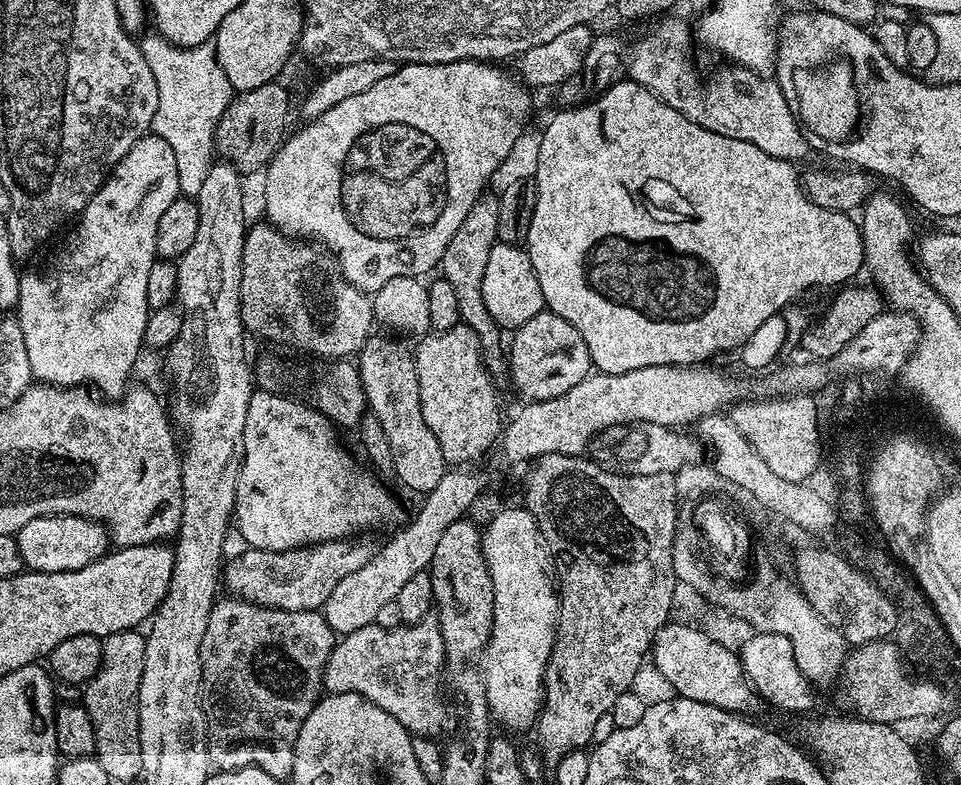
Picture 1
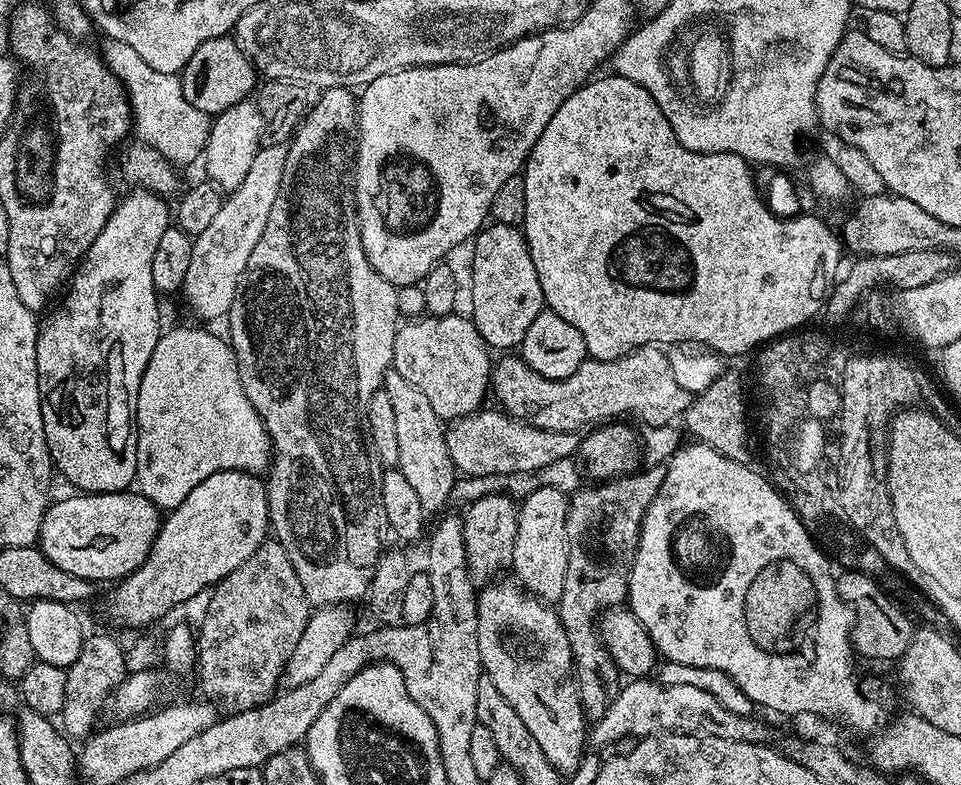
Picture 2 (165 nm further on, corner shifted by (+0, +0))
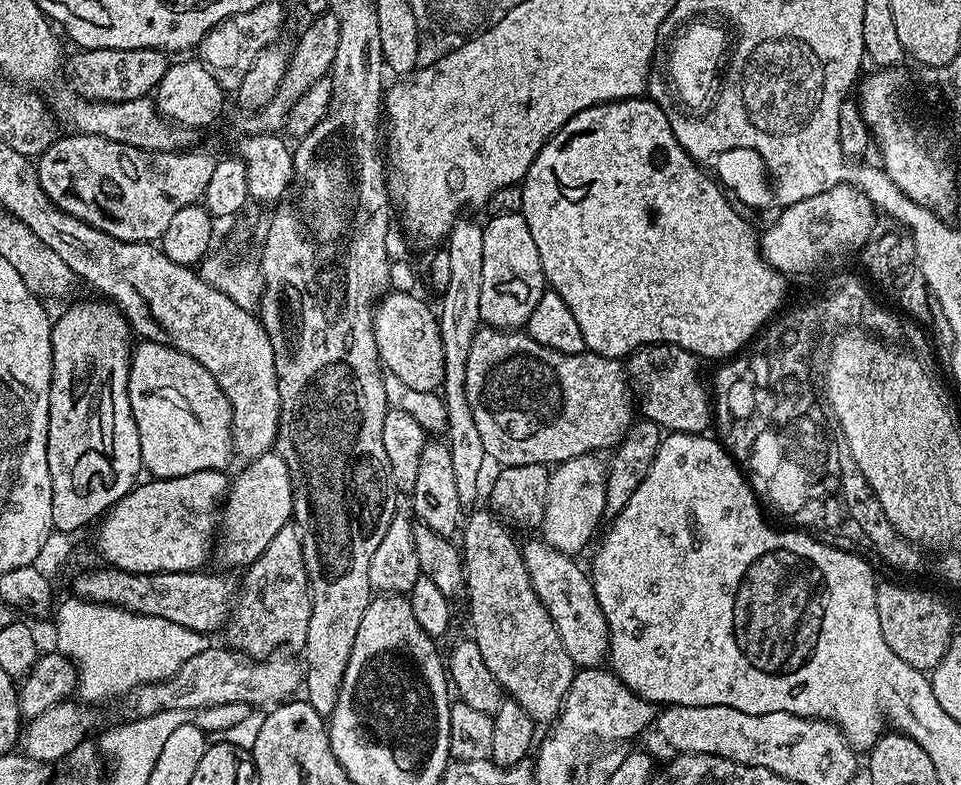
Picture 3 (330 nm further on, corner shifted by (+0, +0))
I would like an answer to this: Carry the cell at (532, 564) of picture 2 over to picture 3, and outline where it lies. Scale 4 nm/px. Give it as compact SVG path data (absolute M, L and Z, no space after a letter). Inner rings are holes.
M596 454L570 458L555 465L548 473L550 490L546 494L546 514L540 523L539 531L544 543L570 557L575 557L576 552L587 546L588 539L597 535L596 527L599 526L600 520L605 519L608 469L605 461L600 461L600 458Z

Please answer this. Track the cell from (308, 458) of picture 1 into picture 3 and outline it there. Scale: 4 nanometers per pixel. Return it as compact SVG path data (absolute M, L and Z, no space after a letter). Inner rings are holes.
M153 340L137 343L128 365L128 397L138 426L140 462L149 477L165 480L211 468L220 470L225 467L224 460L233 459L230 402L214 380L214 374L190 354Z

